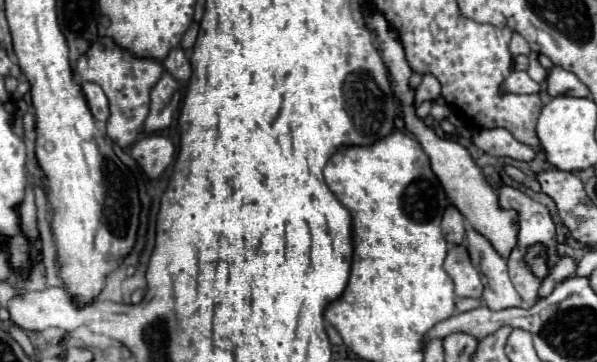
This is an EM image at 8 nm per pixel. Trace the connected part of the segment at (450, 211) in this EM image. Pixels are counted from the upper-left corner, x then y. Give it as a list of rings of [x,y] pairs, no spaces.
[[[448,206],[442,218],[442,232],[446,240],[452,244],[460,244],[464,240],[464,226],[464,216],[454,206]]]

